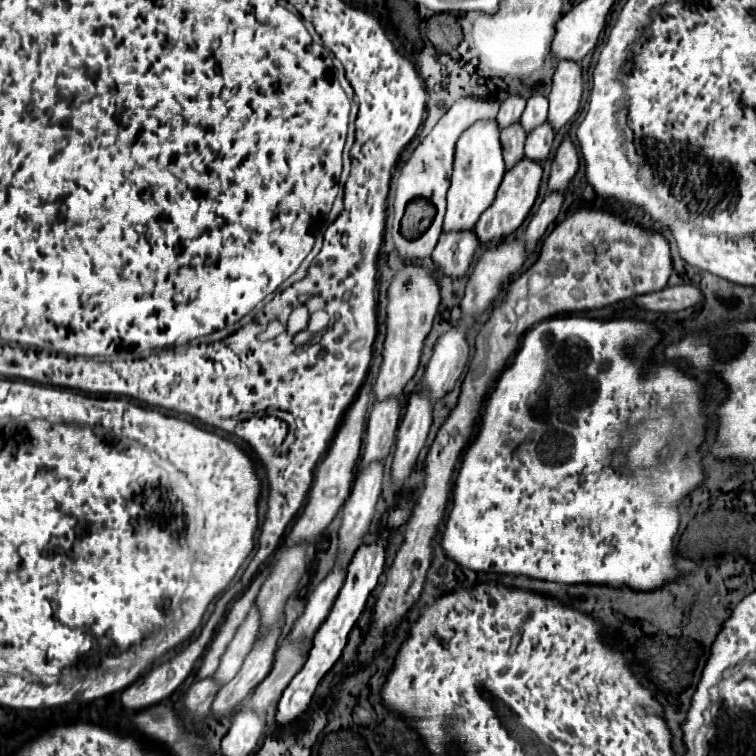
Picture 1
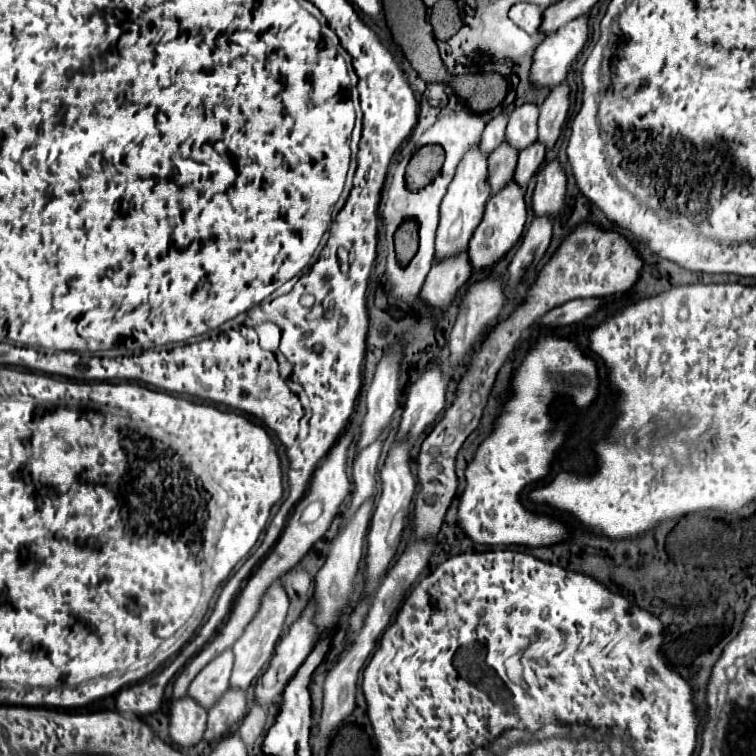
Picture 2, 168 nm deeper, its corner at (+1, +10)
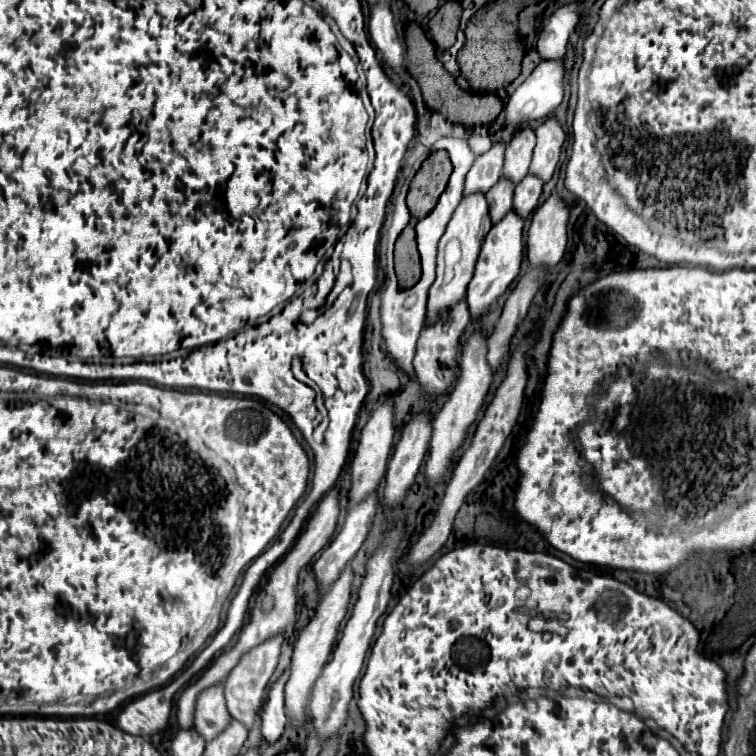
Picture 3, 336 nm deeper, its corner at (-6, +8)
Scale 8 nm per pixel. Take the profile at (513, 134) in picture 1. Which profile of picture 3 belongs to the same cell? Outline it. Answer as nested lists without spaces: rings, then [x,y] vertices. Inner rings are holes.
[[[500,176],[496,186],[492,186],[486,192],[492,222],[498,222],[508,212],[508,208],[512,208],[512,196],[514,196],[512,180],[506,180],[506,176]]]

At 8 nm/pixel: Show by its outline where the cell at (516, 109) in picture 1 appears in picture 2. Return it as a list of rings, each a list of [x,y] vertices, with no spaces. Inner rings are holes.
[[[505,114],[495,116],[495,118],[489,120],[489,124],[487,124],[485,130],[483,130],[481,142],[479,142],[481,154],[489,156],[489,154],[505,140],[505,126],[507,126],[507,116],[505,116]]]

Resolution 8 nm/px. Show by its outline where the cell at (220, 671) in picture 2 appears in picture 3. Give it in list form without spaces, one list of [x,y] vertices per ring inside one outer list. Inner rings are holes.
[[[224,682],[202,690],[196,700],[194,726],[206,738],[206,742],[218,736],[228,726],[228,720],[230,714],[224,698]]]

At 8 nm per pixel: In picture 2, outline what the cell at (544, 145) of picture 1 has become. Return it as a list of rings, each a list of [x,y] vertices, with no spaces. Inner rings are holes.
[[[535,142],[531,144],[529,148],[525,148],[521,154],[519,154],[519,162],[517,162],[517,168],[515,168],[515,176],[513,180],[517,182],[517,186],[521,188],[527,188],[529,180],[537,174],[537,170],[541,168],[541,162],[545,158],[545,146]]]

